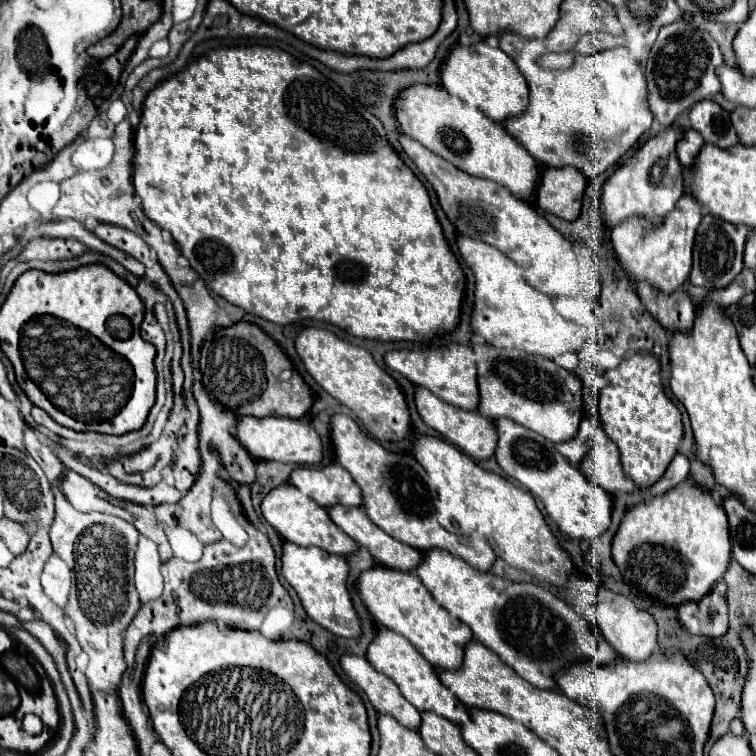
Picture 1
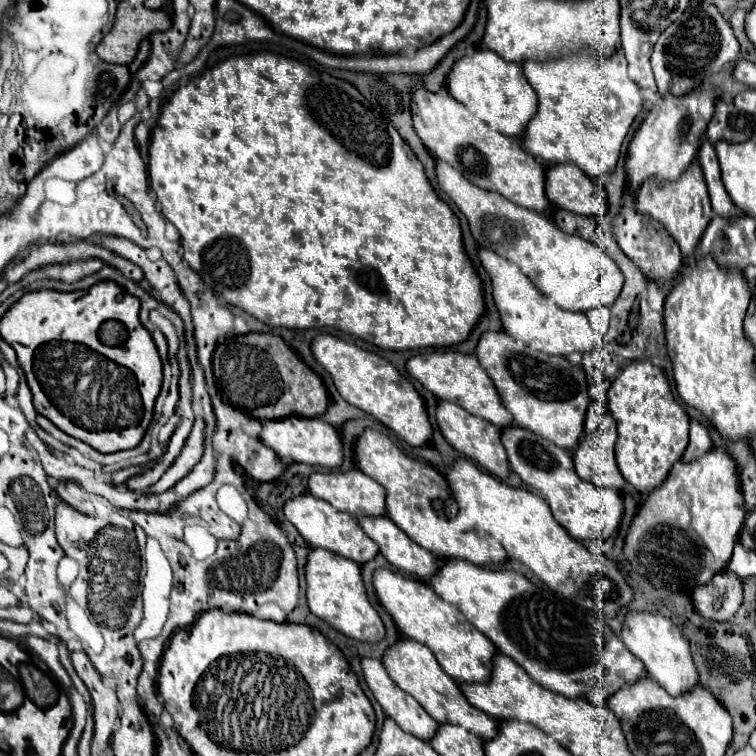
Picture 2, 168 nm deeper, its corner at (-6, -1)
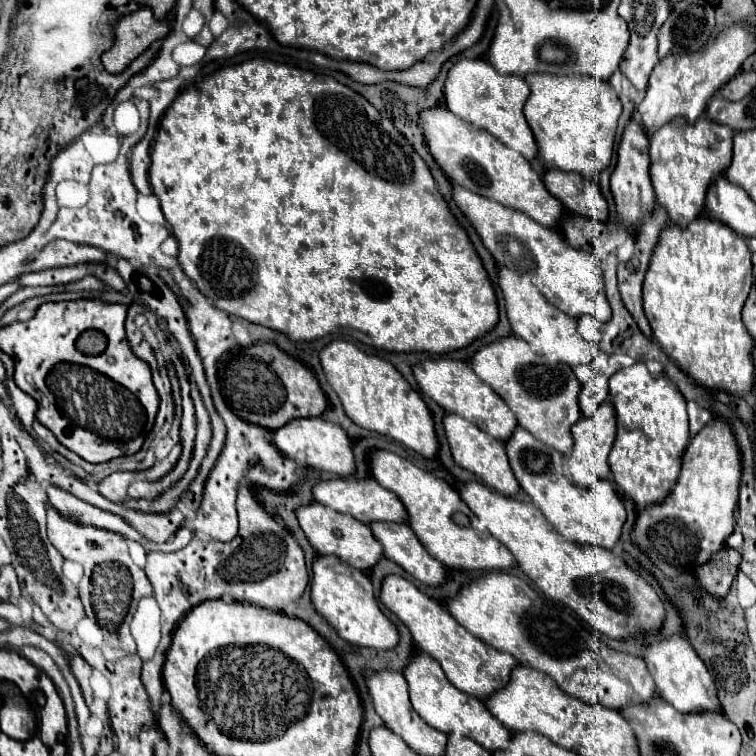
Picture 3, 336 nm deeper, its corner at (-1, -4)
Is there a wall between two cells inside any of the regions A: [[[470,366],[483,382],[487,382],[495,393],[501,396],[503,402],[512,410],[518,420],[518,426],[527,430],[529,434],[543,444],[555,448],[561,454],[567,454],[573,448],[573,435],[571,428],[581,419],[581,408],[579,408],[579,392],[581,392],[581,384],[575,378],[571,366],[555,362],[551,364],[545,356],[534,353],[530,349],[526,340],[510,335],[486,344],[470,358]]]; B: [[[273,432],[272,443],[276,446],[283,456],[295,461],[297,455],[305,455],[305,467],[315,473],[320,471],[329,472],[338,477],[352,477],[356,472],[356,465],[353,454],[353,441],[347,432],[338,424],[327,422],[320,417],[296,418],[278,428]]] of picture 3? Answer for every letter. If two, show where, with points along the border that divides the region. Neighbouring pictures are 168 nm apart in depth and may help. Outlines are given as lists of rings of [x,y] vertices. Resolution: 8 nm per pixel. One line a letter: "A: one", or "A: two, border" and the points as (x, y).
A: one
B: one

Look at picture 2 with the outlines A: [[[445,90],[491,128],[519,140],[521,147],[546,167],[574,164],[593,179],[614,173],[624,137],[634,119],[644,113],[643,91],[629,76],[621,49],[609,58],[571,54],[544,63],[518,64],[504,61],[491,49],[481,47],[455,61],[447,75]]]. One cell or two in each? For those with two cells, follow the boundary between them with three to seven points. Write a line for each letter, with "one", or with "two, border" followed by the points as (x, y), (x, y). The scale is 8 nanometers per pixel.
A: two, border (521, 64), (522, 72), (527, 82), (536, 93), (537, 107), (528, 121), (520, 140)

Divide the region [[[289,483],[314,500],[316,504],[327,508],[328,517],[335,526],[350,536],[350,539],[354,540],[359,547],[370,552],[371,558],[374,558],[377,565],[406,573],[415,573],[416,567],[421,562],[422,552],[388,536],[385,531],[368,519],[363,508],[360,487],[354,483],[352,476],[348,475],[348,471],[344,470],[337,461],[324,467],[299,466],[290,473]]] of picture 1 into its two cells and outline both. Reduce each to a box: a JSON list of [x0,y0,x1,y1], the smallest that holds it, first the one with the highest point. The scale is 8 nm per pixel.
[[289,461,363,508],[327,504,422,573]]

